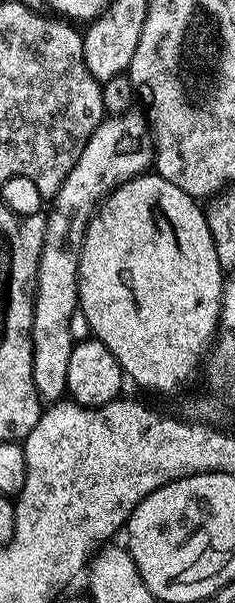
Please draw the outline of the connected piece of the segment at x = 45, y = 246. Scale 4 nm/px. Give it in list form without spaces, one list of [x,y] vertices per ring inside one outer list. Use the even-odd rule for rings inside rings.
[[[127,111],[110,115],[99,122],[88,139],[84,151],[80,151],[80,159],[76,159],[76,167],[68,171],[58,194],[52,198],[54,205],[46,217],[46,234],[42,244],[42,258],[38,264],[38,283],[34,290],[34,322],[32,323],[32,373],[36,383],[36,391],[43,402],[57,403],[67,396],[68,359],[72,359],[72,351],[76,342],[72,339],[72,315],[78,308],[78,257],[82,253],[82,241],[86,237],[86,229],[90,218],[94,216],[100,202],[109,197],[119,185],[140,177],[151,168],[156,157],[156,141],[152,136],[151,126],[135,111]]]

